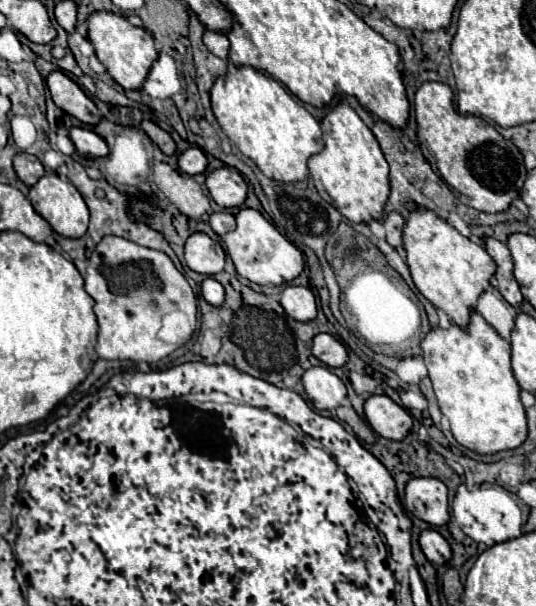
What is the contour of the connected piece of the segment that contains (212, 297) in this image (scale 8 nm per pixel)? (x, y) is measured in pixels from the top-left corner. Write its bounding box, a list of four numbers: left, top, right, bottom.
[201,278,225,308]

